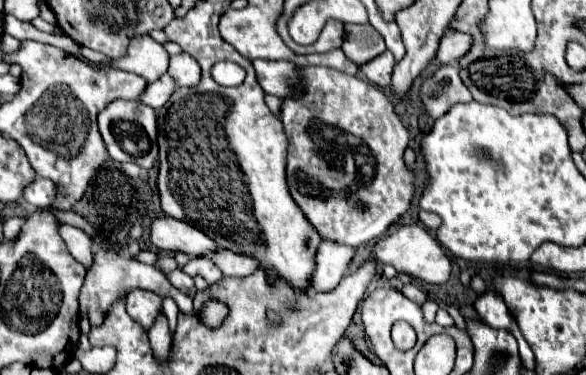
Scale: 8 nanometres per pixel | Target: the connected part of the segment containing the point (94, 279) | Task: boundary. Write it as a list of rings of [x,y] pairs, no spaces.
[[[96,247],[94,253],[92,253],[92,265],[88,267],[88,273],[86,273],[86,279],[84,279],[84,285],[80,289],[80,309],[82,313],[88,315],[90,323],[92,325],[100,325],[102,319],[104,319],[104,313],[108,311],[108,307],[122,295],[122,293],[128,293],[132,287],[140,287],[140,289],[150,289],[154,293],[158,293],[160,297],[166,297],[170,295],[178,309],[184,314],[194,313],[194,307],[192,307],[192,297],[188,293],[182,293],[182,291],[176,291],[170,281],[166,279],[166,275],[156,269],[154,265],[146,265],[146,263],[140,263],[136,259],[130,259],[130,257],[124,257],[116,251],[108,251],[108,249],[102,249],[102,247]]]

